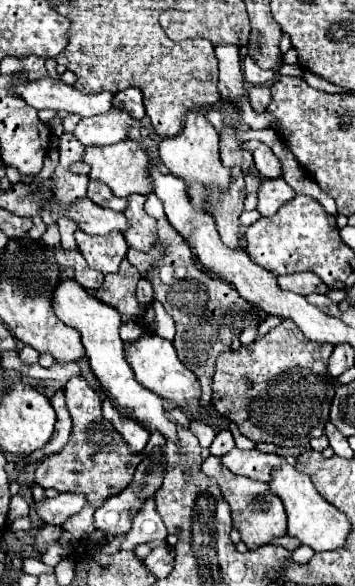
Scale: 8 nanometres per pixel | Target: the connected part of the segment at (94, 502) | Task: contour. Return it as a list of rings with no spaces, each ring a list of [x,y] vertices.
[[[75,376],[67,382],[65,400],[67,400],[67,410],[73,418],[73,430],[69,442],[61,452],[51,454],[39,462],[35,472],[35,482],[43,488],[55,488],[59,492],[75,492],[85,496],[87,506],[79,514],[73,514],[63,524],[63,530],[71,532],[73,538],[83,540],[89,538],[89,534],[95,530],[93,514],[97,506],[101,506],[105,498],[117,496],[121,490],[125,490],[125,486],[129,486],[143,454],[133,454],[129,446],[123,442],[121,434],[113,428],[113,424],[101,416],[101,398],[87,384],[83,376]]]

